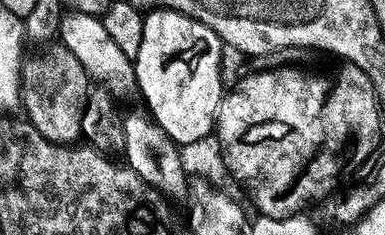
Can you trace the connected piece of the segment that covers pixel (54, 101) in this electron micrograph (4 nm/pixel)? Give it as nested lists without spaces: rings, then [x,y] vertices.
[[[55,40],[35,48],[31,55],[28,53],[22,59],[19,74],[21,106],[27,109],[26,121],[31,122],[33,128],[37,128],[37,132],[41,132],[41,136],[50,142],[78,143],[83,132],[81,116],[89,89],[87,80],[89,73],[61,41]]]

